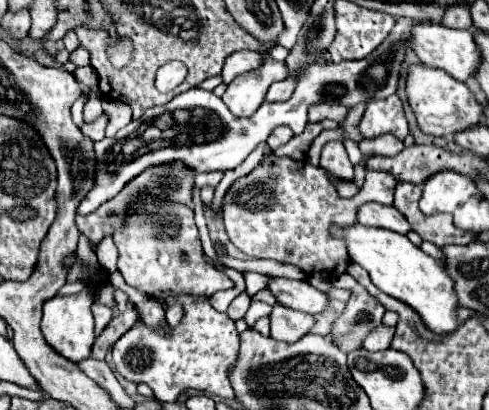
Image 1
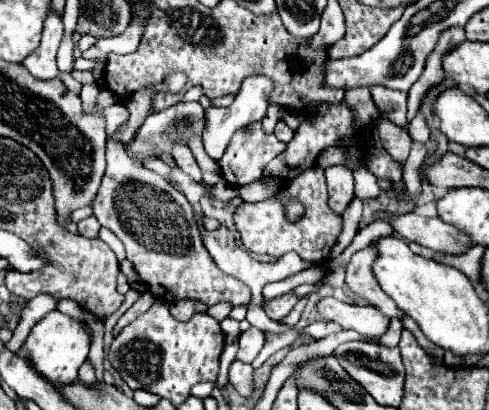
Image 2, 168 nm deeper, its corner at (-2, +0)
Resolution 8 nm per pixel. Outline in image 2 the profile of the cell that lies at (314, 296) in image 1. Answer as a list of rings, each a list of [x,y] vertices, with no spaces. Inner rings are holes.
[[[334,297],[320,299],[316,303],[316,309],[326,321],[334,321],[344,329],[354,329],[360,335],[368,335],[368,337],[382,335],[390,323],[390,319],[380,315],[380,311],[376,311],[374,307],[342,303]]]

